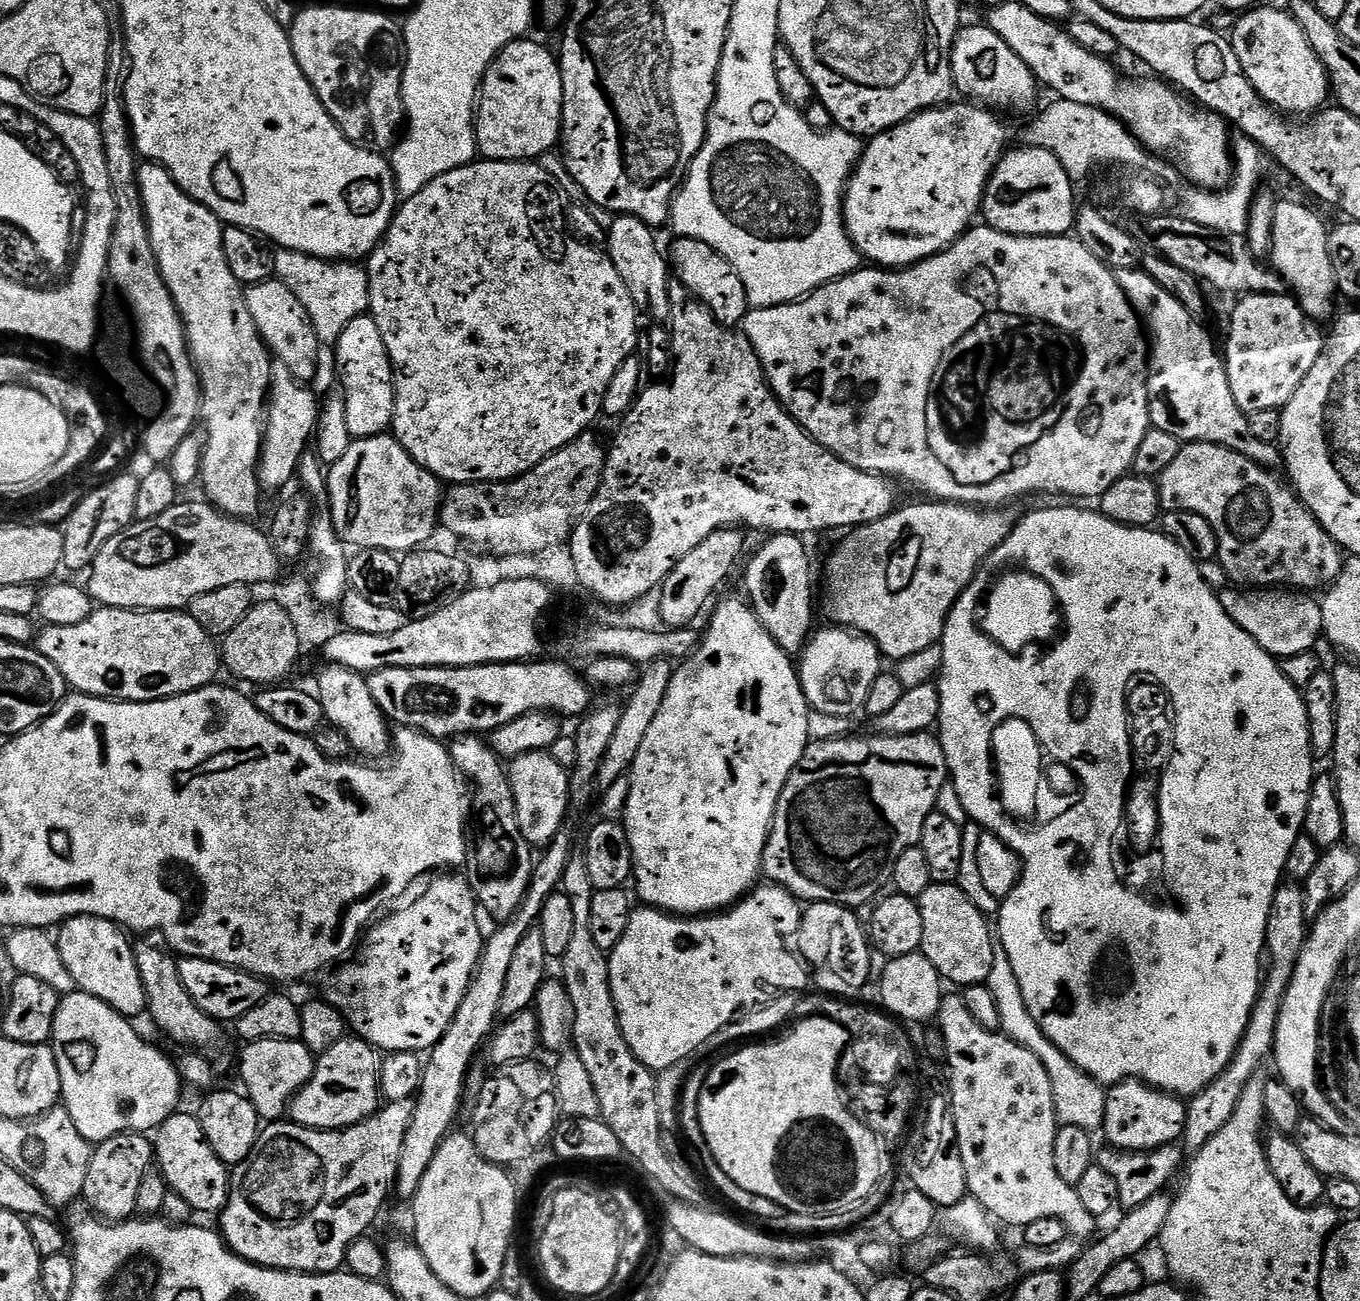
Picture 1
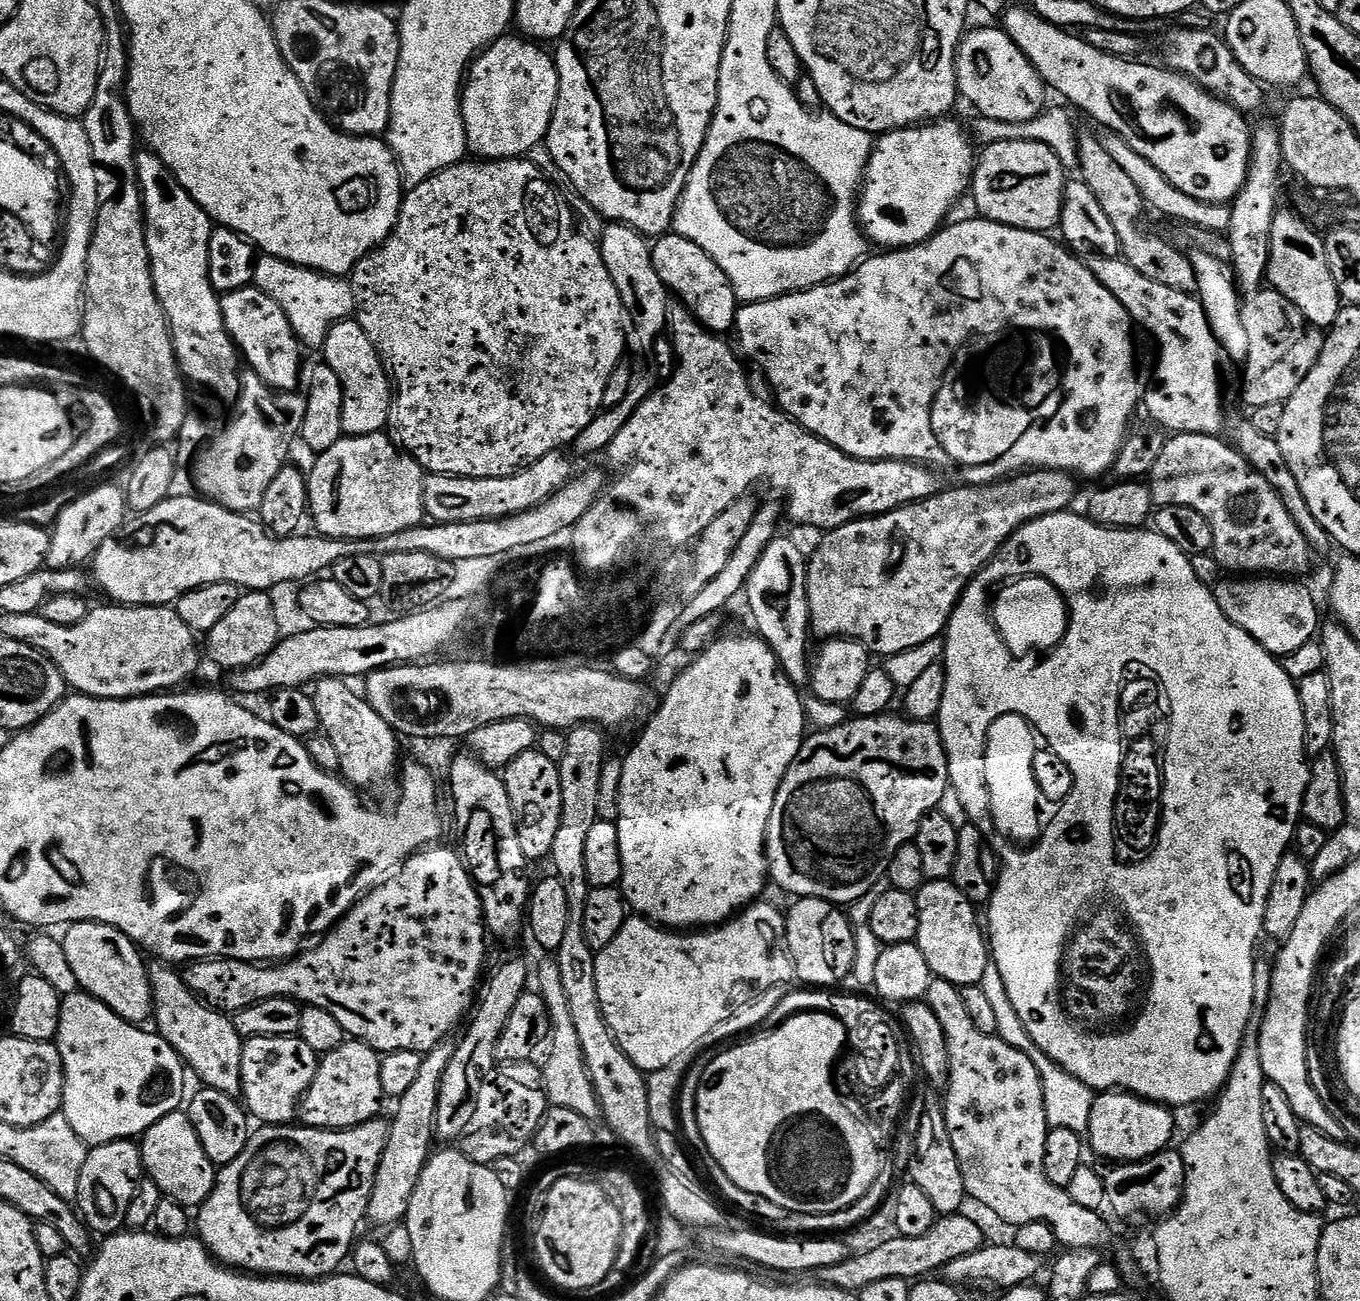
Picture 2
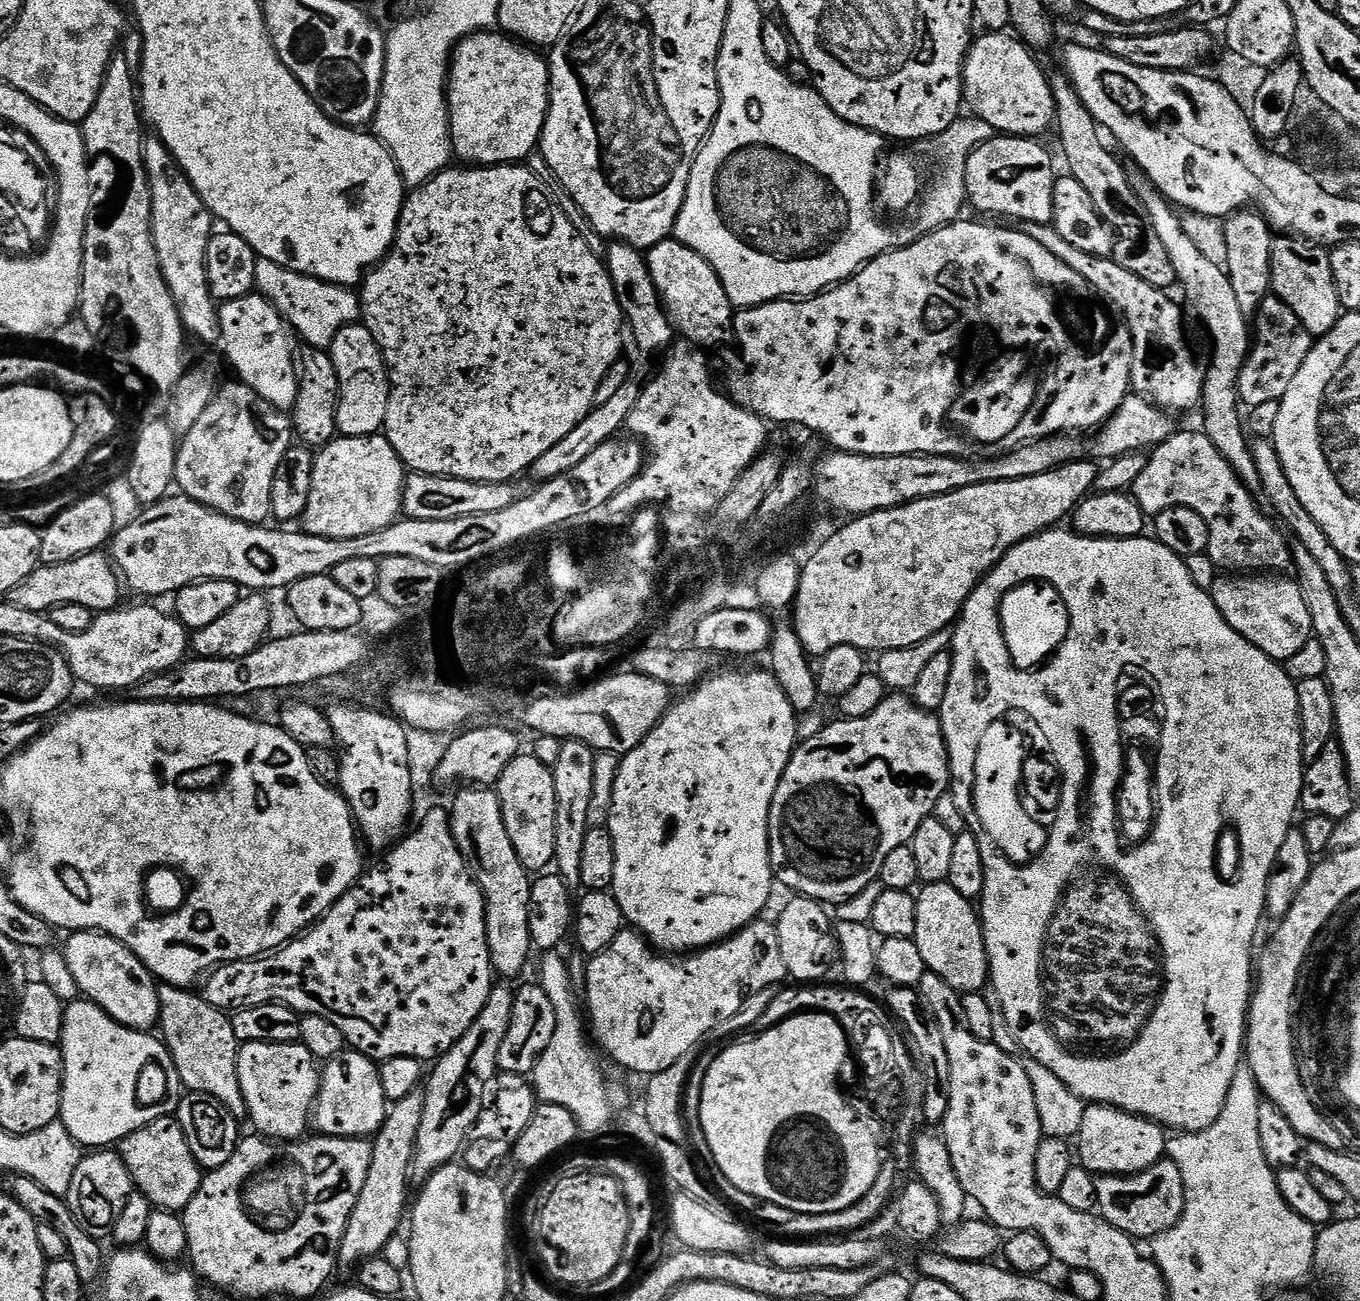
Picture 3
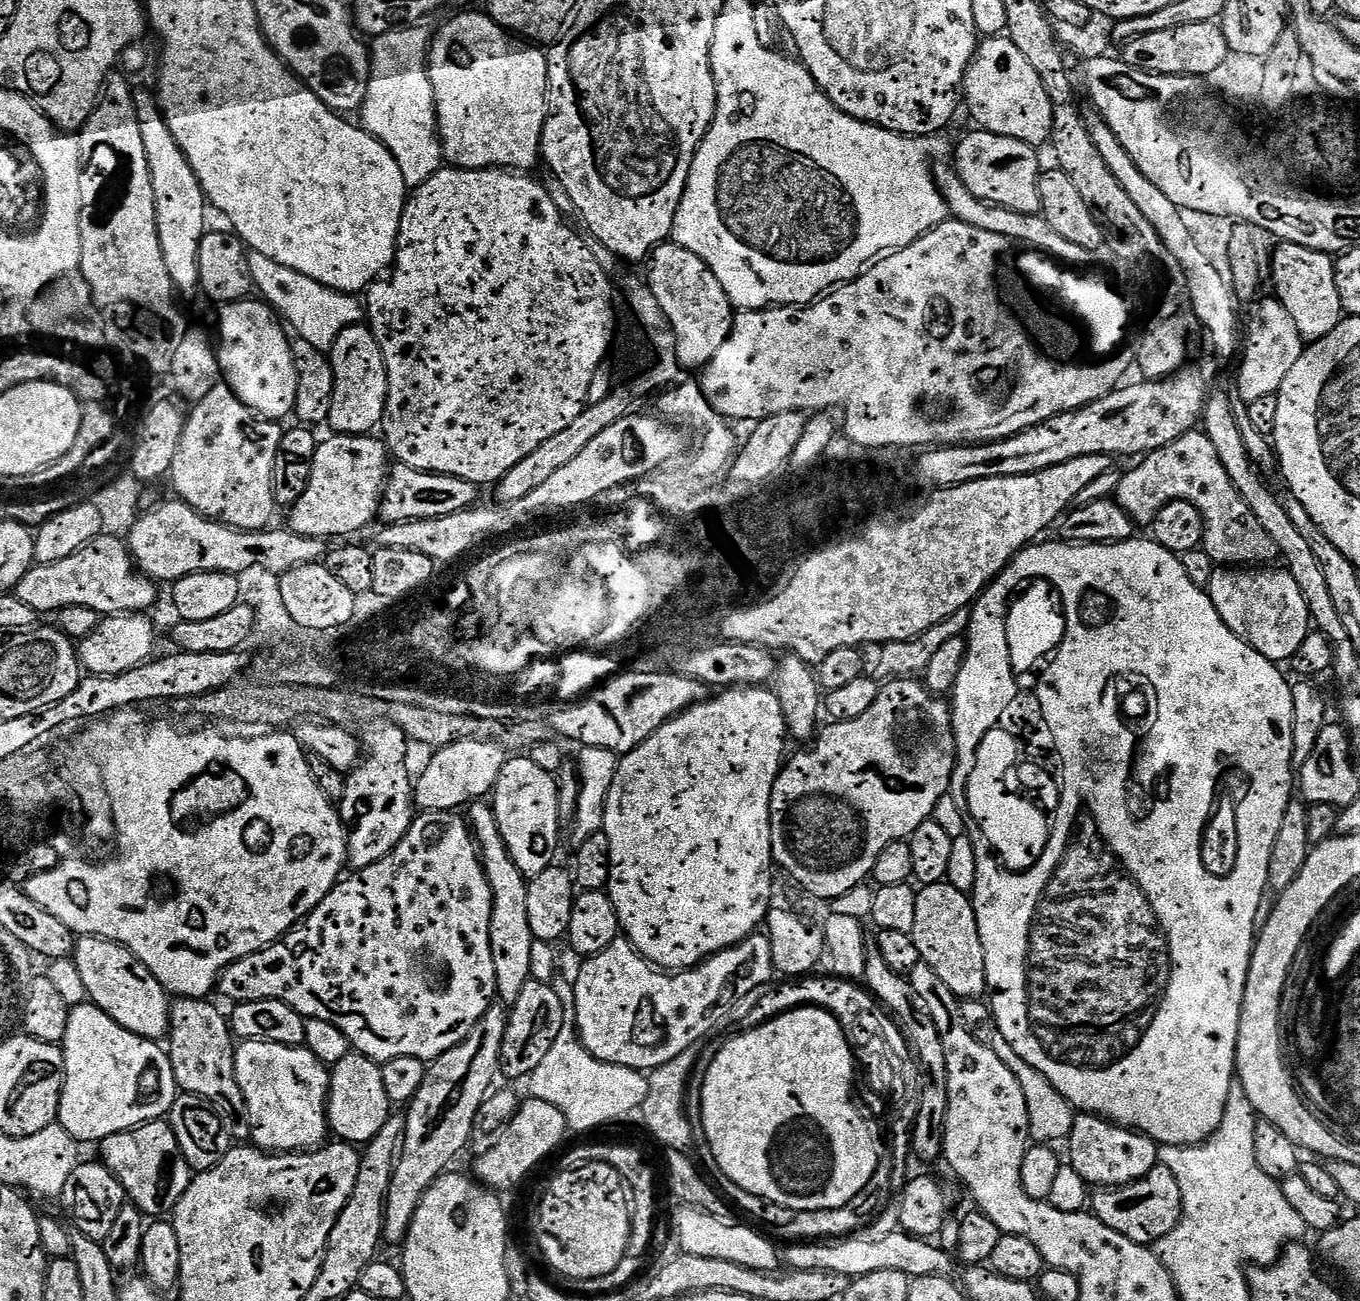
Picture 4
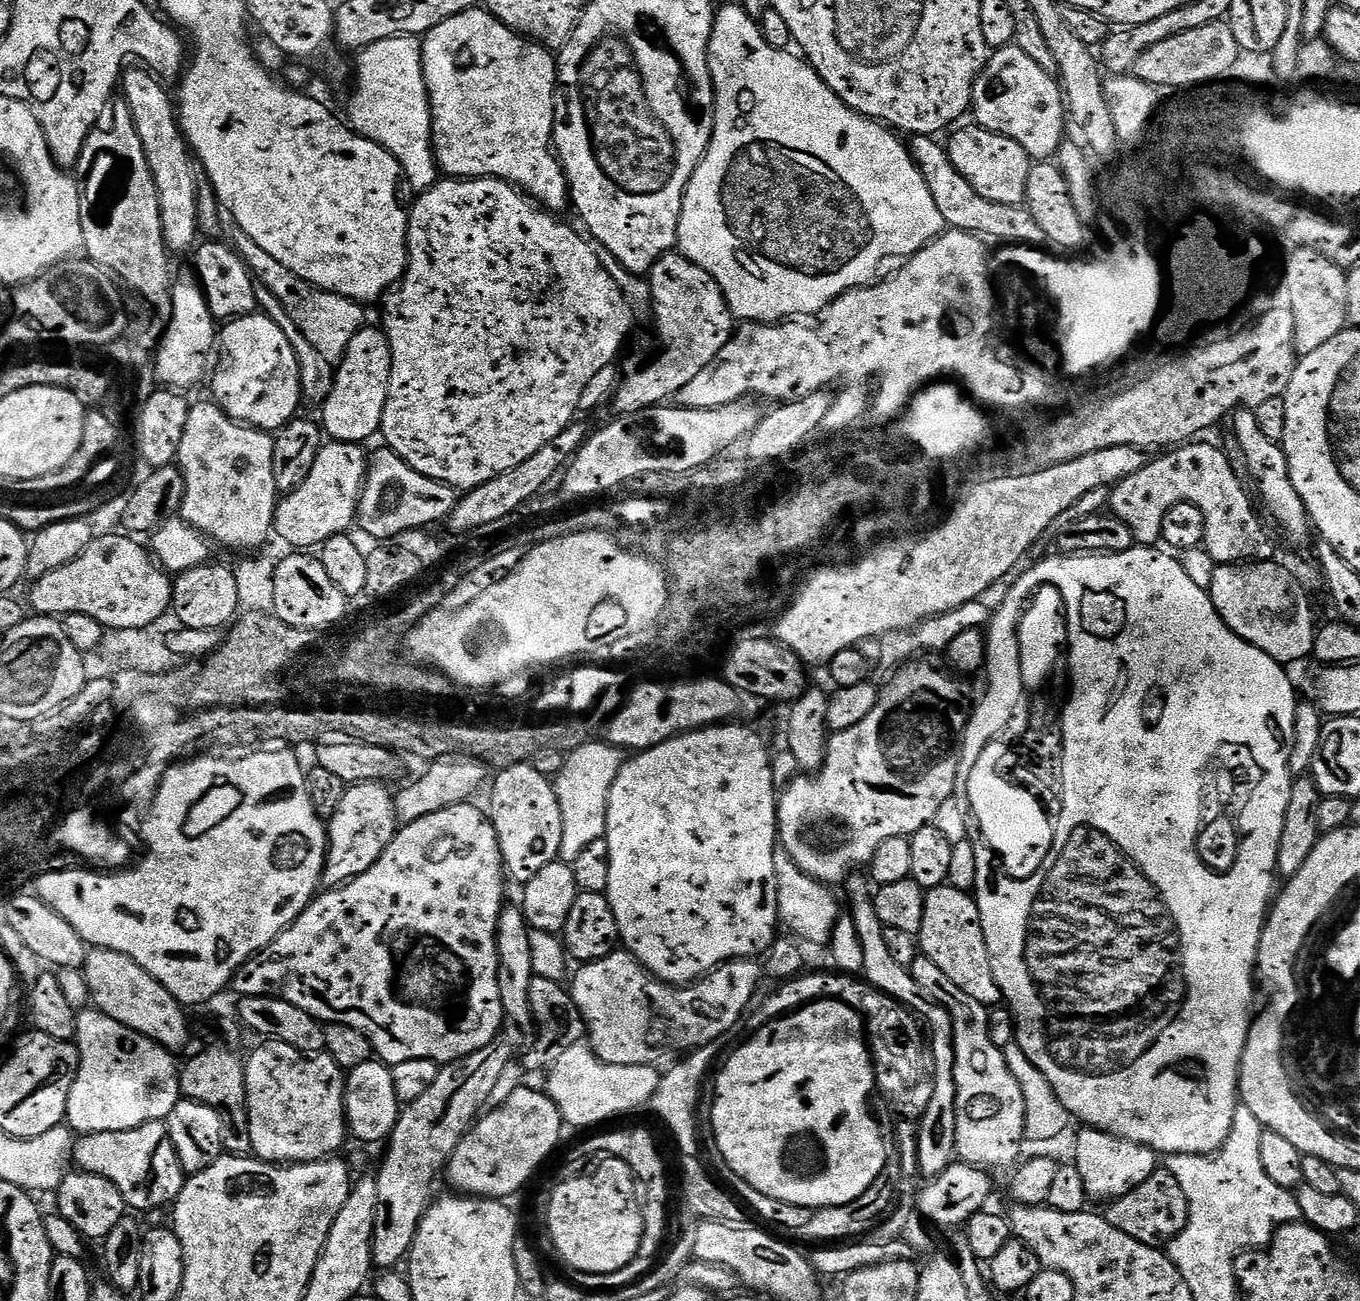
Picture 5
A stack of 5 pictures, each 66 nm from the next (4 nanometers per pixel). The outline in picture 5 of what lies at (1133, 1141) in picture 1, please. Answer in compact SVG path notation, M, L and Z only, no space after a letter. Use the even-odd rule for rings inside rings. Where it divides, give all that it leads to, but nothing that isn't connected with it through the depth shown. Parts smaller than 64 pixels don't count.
M1084 1126L1079 1130L1081 1132L1076 1136L1074 1163L1078 1174L1082 1174L1082 1183L1086 1186L1089 1201L1111 1202L1119 1196L1130 1194L1130 1190L1142 1186L1146 1178L1158 1171L1158 1153L1153 1148L1123 1140L1097 1128Z

